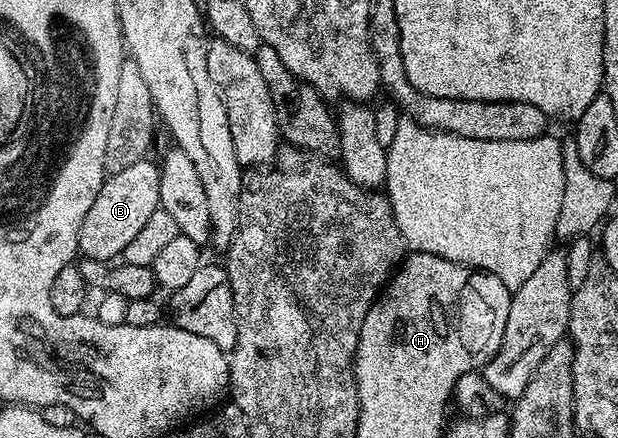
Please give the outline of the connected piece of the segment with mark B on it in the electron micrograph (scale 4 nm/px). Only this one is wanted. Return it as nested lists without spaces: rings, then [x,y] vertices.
[[[150,161],[131,164],[121,172],[109,175],[102,183],[100,192],[96,192],[96,200],[92,200],[92,208],[88,208],[88,216],[84,216],[84,224],[80,224],[78,253],[82,258],[107,263],[117,259],[140,233],[140,228],[144,228],[152,212],[160,209],[159,163]]]

